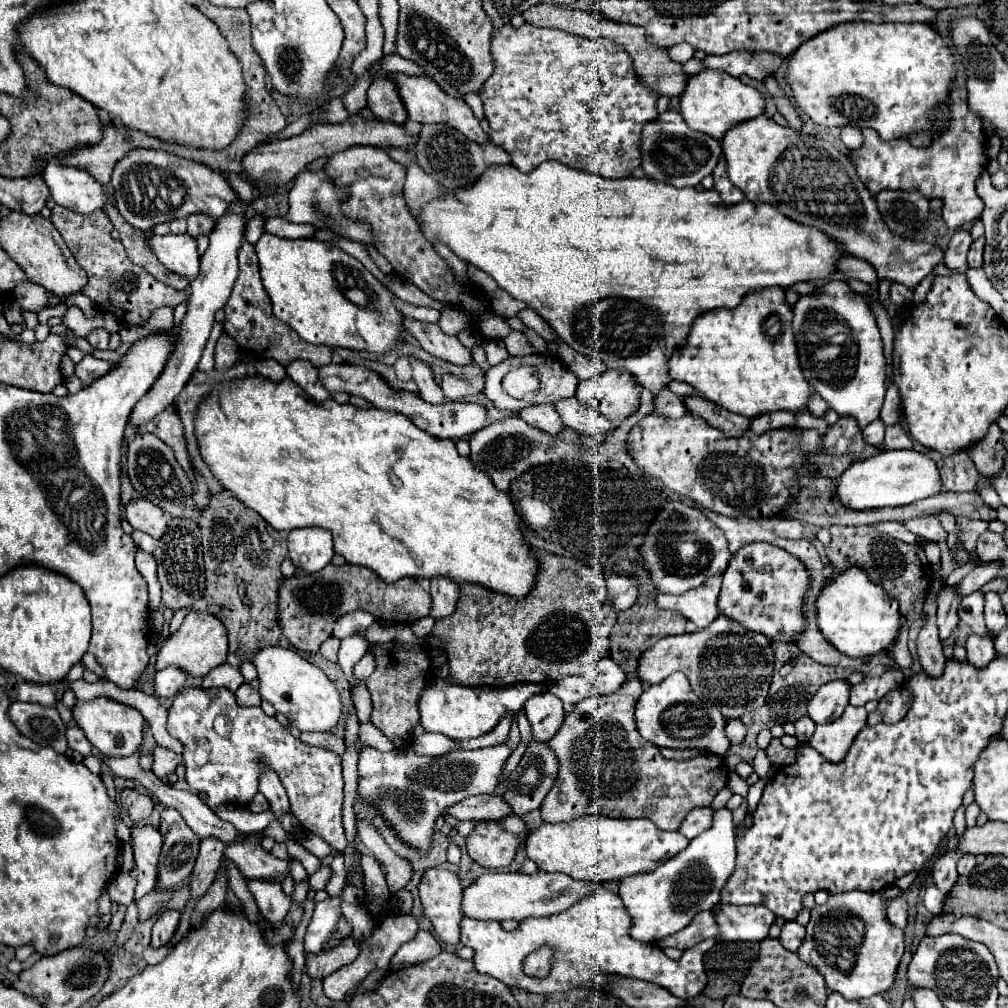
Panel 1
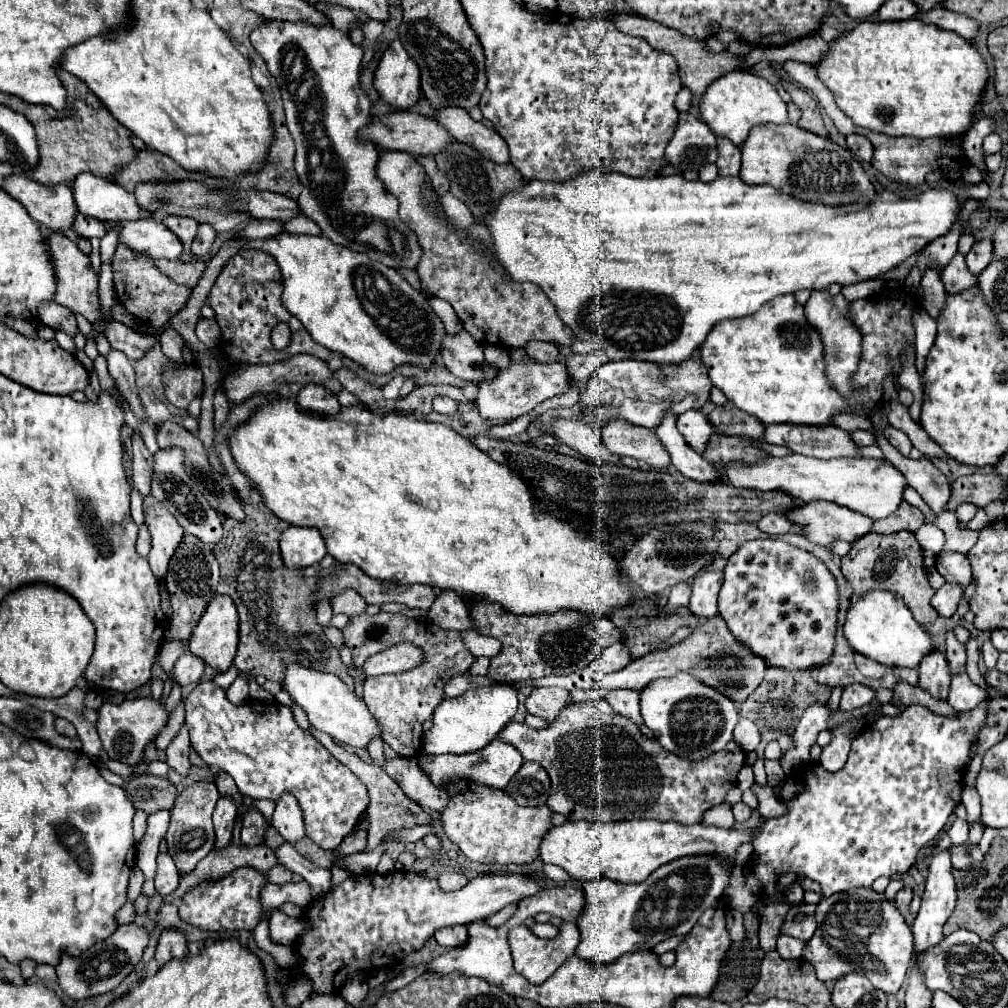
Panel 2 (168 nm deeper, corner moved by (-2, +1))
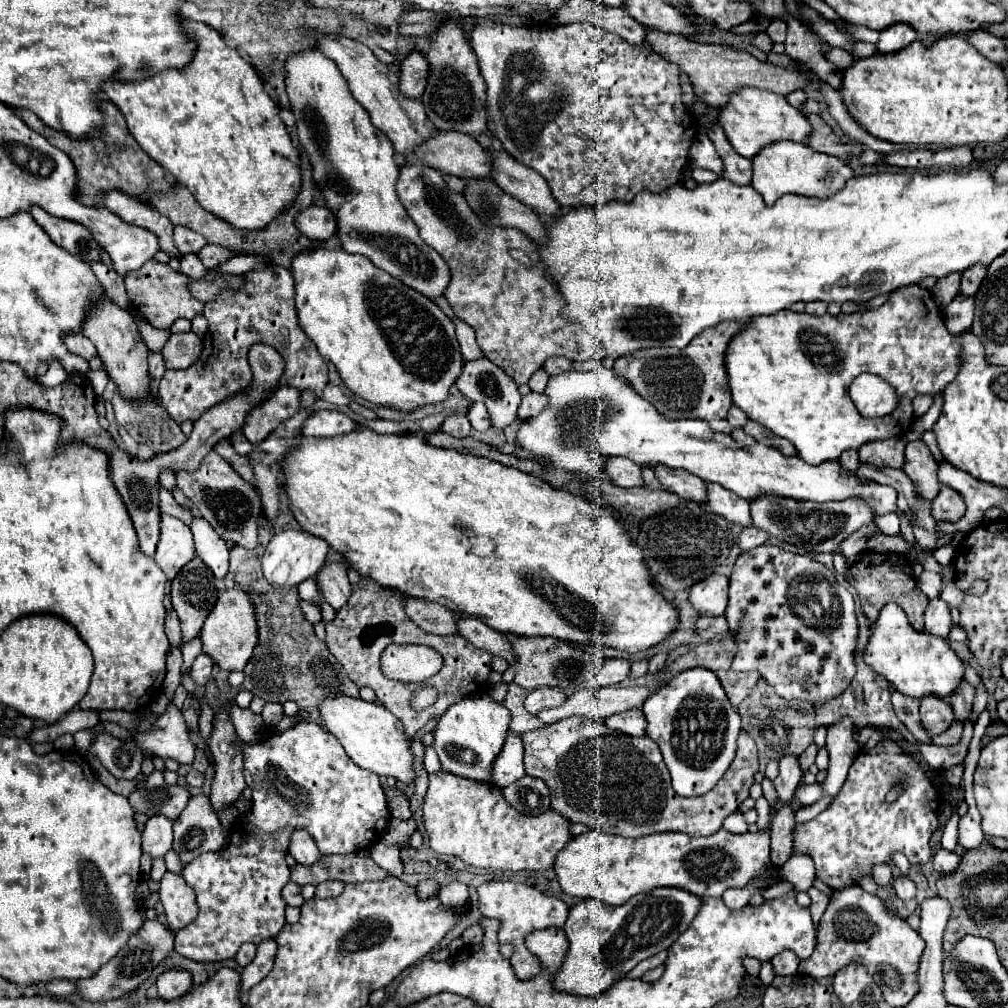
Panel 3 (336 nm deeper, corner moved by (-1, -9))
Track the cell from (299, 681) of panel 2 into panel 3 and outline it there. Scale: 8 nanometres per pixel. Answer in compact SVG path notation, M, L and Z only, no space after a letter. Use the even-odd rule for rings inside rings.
M337 696L325 700L319 710L325 728L341 742L357 766L371 770L377 776L393 776L403 784L415 782L415 756L411 752L411 740L405 736L401 722L387 708L381 704L369 704L361 698Z

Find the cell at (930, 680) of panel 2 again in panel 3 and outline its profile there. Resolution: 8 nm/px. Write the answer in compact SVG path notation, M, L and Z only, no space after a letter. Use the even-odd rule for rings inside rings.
M937 696L921 698L921 726L929 736L945 732L953 722L953 710L945 700Z

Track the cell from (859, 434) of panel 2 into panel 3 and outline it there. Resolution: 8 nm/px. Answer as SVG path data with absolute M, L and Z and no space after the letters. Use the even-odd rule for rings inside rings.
M847 450L841 454L841 466L845 468L845 472L857 472L859 468L859 456L857 450Z

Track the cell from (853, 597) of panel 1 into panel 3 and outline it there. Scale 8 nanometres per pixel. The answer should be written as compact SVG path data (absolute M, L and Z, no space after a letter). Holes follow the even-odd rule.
M887 604L881 610L871 630L865 662L879 676L883 676L895 690L911 698L939 696L945 700L959 688L965 674L963 662L959 660L955 650L949 646L949 642L939 636L913 630L905 612L897 604Z

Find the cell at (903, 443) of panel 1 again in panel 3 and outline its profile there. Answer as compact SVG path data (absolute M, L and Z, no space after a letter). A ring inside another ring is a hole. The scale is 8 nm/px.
M903 436L863 444L859 448L859 460L865 462L865 464L873 464L873 466L903 468L903 464L905 464L905 454L903 454L905 444L907 444L907 440Z

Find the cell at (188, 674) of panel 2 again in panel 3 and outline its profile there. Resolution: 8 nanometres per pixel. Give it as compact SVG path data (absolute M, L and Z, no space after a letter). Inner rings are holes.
M199 654L191 666L191 676L199 686L205 686L211 676L211 658L207 654Z

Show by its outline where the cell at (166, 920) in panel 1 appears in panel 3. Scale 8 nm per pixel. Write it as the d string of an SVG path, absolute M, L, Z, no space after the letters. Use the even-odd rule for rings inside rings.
M167 970L157 978L157 988L159 988L159 998L163 1000L181 998L193 988L191 974L185 970Z

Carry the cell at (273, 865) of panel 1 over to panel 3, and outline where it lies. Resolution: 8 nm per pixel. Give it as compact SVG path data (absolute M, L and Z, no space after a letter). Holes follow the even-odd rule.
M293 882L285 884L285 888L283 888L283 898L285 898L285 902L287 902L289 906L297 906L297 908L305 902L303 896L301 896L301 892L299 892L299 886L293 884Z

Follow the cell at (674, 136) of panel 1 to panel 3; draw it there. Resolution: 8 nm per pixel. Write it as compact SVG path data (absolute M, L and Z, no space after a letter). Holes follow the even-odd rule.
M699 134L697 140L693 142L691 150L689 150L689 158L691 158L691 166L699 166L699 168L707 168L713 170L715 174L721 176L723 172L723 164L721 164L721 156L717 154L713 142L705 136Z

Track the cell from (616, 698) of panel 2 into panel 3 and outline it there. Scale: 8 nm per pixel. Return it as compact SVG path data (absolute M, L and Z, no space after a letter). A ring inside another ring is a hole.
M637 708L607 718L605 720L605 726L607 728L613 728L617 732L629 734L629 736L645 736L645 716Z

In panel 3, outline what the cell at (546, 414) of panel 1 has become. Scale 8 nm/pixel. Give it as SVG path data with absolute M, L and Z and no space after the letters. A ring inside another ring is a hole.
M611 458L605 464L607 476L621 488L637 488L637 486L645 486L643 482L643 474L641 468L637 464L633 464L629 458Z

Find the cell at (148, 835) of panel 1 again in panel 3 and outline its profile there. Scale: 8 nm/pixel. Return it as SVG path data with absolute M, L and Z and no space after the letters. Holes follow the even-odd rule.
M165 872L163 880L161 880L159 896L161 896L161 904L165 908L169 930L177 932L177 930L189 926L197 918L199 908L195 902L195 892L193 892L193 888L189 888L185 884L183 876Z

